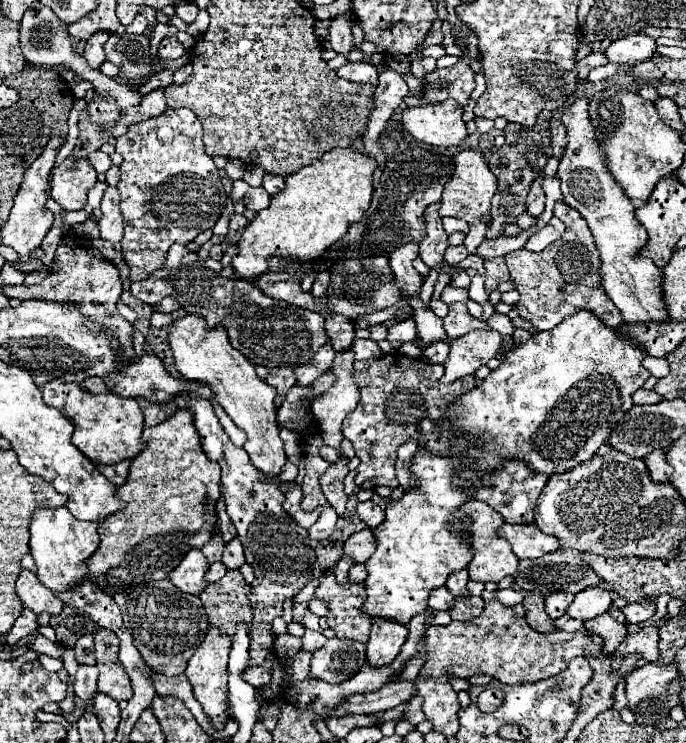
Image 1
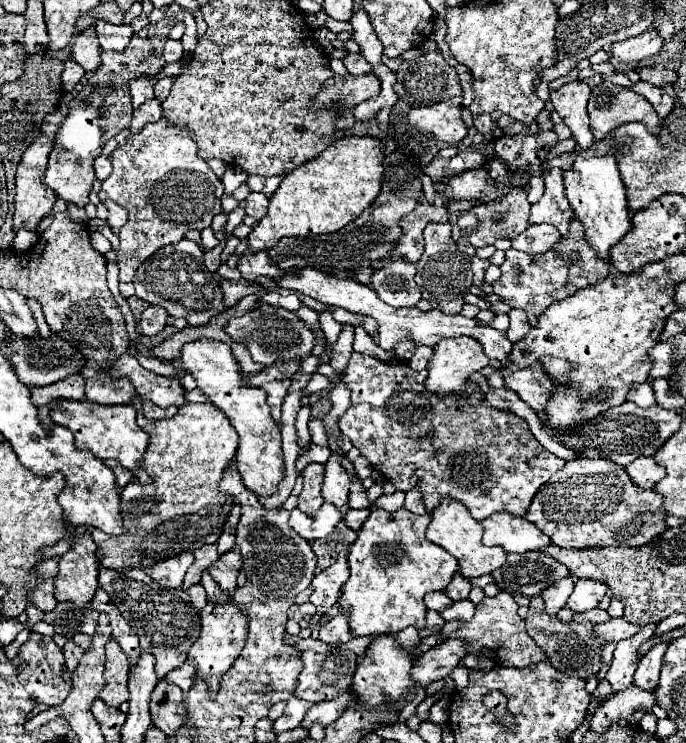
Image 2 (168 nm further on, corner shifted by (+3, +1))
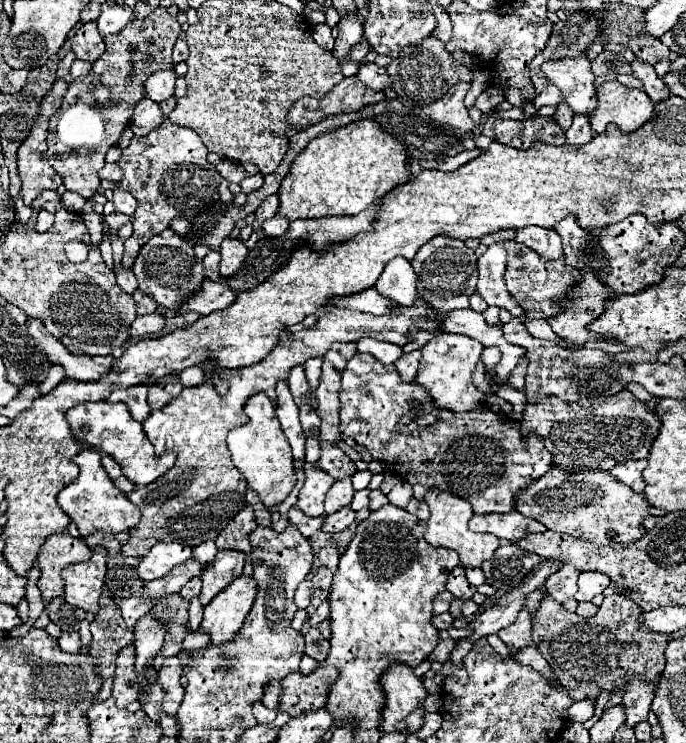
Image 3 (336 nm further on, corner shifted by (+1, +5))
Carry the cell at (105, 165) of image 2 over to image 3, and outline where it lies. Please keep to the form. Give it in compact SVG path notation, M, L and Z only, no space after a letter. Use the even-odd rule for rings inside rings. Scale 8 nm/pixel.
M106 164L100 172L98 172L98 176L102 178L102 180L110 180L110 182L120 182L122 180L122 170L116 166L116 164Z

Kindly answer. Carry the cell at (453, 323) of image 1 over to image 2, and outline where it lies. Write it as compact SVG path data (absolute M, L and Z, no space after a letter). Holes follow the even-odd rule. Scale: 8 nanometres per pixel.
M428 224L424 230L424 254L416 262L418 272L416 272L416 284L420 286L422 298L430 300L436 310L442 310L446 314L460 314L464 306L464 296L468 294L468 288L472 286L472 266L470 266L470 256L458 254L458 248L450 236L452 226L450 224Z

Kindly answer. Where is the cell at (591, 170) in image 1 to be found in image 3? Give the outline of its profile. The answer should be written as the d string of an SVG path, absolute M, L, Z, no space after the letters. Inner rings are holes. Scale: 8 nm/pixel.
M586 56L548 60L542 64L546 78L562 90L564 102L576 114L592 114L596 106L594 74L590 70L590 60Z

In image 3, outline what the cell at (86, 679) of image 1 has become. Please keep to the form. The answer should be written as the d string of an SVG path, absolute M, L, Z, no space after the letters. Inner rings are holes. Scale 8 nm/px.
M62 632L58 636L58 644L64 652L78 652L82 648L80 644L80 634L78 632Z

